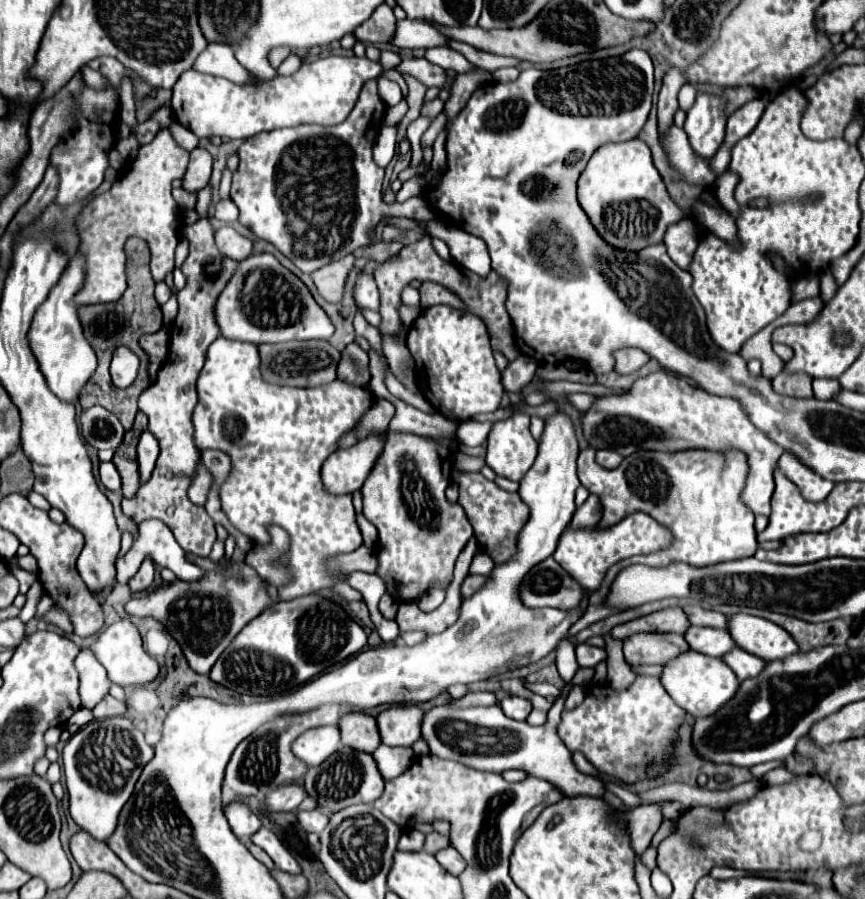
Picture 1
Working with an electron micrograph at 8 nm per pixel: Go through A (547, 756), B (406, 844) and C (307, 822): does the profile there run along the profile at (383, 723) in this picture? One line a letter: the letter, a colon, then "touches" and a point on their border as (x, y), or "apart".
A: touches (421, 725)
B: apart
C: apart

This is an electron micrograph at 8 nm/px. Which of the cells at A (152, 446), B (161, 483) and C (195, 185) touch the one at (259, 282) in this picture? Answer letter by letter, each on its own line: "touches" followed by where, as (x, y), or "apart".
A: apart
B: touches (218, 296)
C: apart

